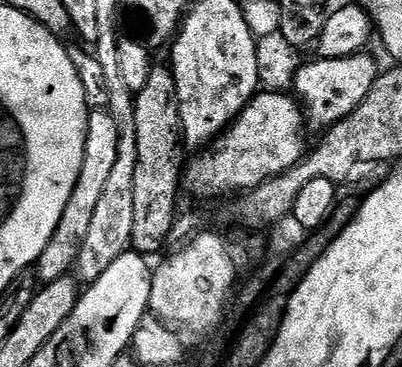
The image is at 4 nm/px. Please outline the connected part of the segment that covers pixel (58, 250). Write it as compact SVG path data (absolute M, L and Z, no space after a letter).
M107 109L92 110L89 113L82 172L78 176L78 184L74 184L74 192L70 192L70 200L66 200L62 220L58 220L58 228L54 228L54 236L50 236L50 244L46 244L40 257L38 278L41 283L47 284L59 278L69 277L73 273L78 252L82 252L82 244L86 241L94 211L98 209L110 172L118 161L118 138L118 128Z

